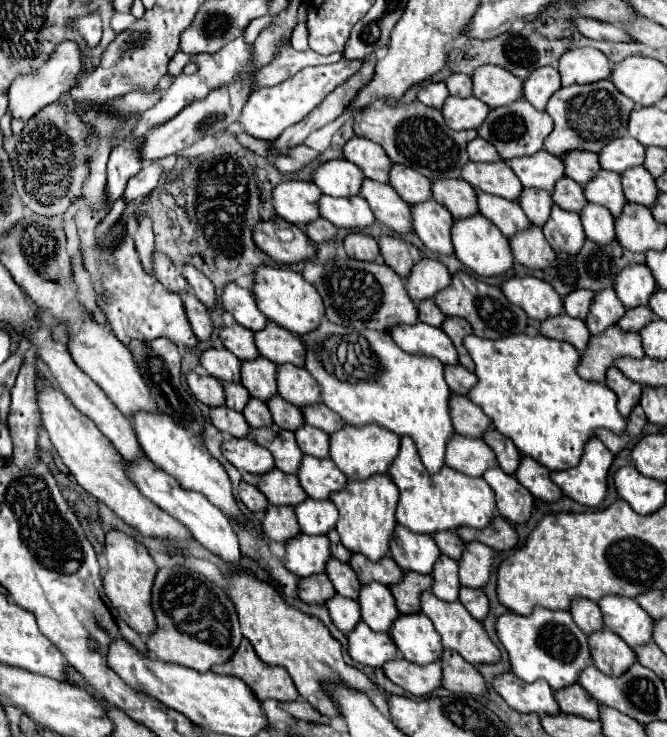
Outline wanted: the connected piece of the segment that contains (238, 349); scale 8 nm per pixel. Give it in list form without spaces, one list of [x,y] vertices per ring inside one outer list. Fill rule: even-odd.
[[[240,324],[222,326],[220,340],[226,350],[230,350],[240,360],[254,360],[258,356],[258,348],[254,348],[254,332],[242,328]]]

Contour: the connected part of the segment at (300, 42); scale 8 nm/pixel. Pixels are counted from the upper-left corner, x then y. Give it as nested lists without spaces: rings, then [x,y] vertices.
[[[300,22],[292,32],[292,46],[308,46],[308,30],[304,22]]]

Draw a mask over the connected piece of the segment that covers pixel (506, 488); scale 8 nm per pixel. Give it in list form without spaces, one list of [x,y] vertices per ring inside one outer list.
[[[494,466],[494,468],[488,468],[482,474],[482,478],[494,490],[496,508],[508,522],[520,524],[530,518],[534,498],[526,488],[522,488],[522,484],[518,484],[518,480],[514,476],[506,474],[506,472],[502,472],[502,468]]]

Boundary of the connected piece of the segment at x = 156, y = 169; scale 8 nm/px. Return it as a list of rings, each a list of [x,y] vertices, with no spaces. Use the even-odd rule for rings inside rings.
[[[148,162],[136,176],[132,176],[132,180],[128,182],[126,186],[126,192],[124,192],[124,198],[126,202],[132,202],[132,200],[138,200],[142,196],[146,196],[150,192],[152,186],[158,184],[158,178],[162,174],[162,166],[158,162]]]

